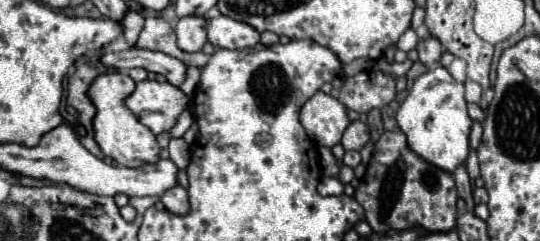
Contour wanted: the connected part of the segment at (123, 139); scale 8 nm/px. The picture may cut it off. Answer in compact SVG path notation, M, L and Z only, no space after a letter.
M125 72L101 74L91 82L91 88L87 90L87 96L95 106L95 120L93 120L95 142L99 144L105 156L113 158L119 166L129 166L129 168L153 164L159 160L157 136L139 120L135 120L135 114L125 106L125 100L127 96L131 96L133 90L135 90L135 82Z

